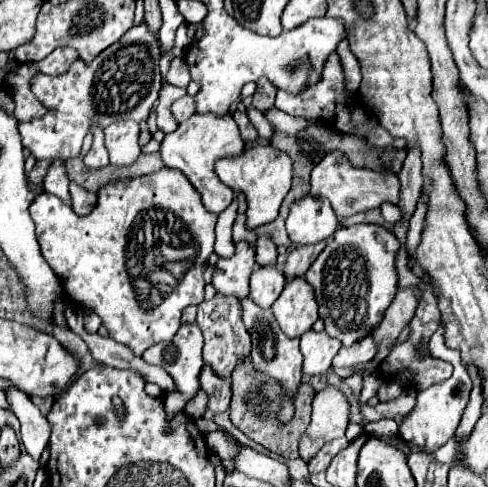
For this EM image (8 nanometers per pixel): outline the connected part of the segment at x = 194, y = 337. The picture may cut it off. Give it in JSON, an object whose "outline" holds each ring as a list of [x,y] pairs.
{"outline":[[[193,323],[193,325],[181,325],[181,329],[171,341],[153,345],[143,353],[143,359],[147,363],[161,365],[163,369],[167,369],[167,373],[171,373],[171,377],[175,377],[175,391],[167,394],[164,401],[167,420],[171,420],[176,413],[183,411],[189,399],[195,397],[199,391],[199,373],[203,367],[201,347],[203,347],[203,335],[201,335],[201,329]]]}

